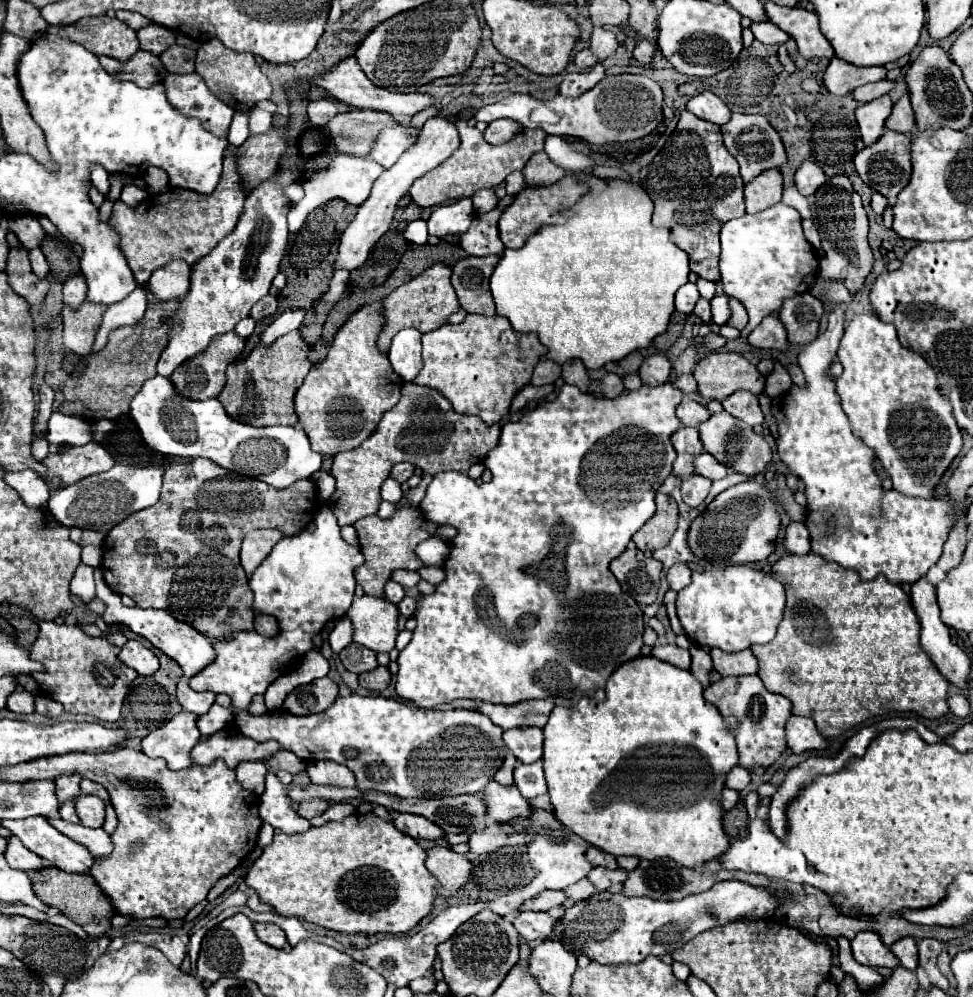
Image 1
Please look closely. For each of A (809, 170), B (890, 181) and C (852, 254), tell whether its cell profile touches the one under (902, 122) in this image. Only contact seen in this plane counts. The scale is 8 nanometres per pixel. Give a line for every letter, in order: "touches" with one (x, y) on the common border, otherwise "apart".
A: apart
B: touches (897, 131)
C: apart

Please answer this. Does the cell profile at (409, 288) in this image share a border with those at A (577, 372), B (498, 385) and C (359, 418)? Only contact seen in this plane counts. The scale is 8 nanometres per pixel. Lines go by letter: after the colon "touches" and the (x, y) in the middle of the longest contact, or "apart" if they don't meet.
A: apart
B: touches (434, 328)
C: touches (380, 329)

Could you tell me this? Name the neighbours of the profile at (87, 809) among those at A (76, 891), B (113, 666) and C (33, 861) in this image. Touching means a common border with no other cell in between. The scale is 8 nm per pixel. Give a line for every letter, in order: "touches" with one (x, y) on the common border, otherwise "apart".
A: apart
B: apart
C: apart

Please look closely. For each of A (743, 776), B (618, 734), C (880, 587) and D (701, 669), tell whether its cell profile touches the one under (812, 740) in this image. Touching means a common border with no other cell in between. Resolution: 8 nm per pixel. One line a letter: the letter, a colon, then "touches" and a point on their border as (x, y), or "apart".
A: apart
B: apart
C: touches (814, 723)
D: apart

